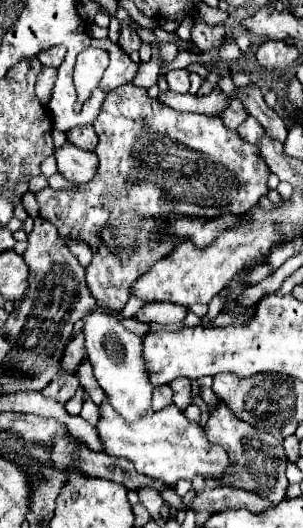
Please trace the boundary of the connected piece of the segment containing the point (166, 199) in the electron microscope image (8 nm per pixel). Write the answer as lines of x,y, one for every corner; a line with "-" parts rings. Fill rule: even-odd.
128,83
108,93
92,127
98,135
98,143
94,147
94,153
98,153
96,177
92,177
90,183
76,187
72,195
62,189
54,191
46,187
36,193
36,201
40,205
40,215
56,225
64,239
68,235
90,245
94,255
92,263
86,267
86,285
100,307
122,311
128,303
132,281
144,275
156,261
160,261
160,257
168,255
182,243
182,237
170,239
170,235
162,235
164,221
170,215
200,219
218,217
224,211
224,199
234,205
234,213
244,213
248,207
256,205
260,197
268,195
266,181
270,173
258,153
258,147
244,141
236,131
224,127
220,117
172,111
160,99
152,99
146,89
-
106,227
114,227
118,251
112,251
102,239
102,231

